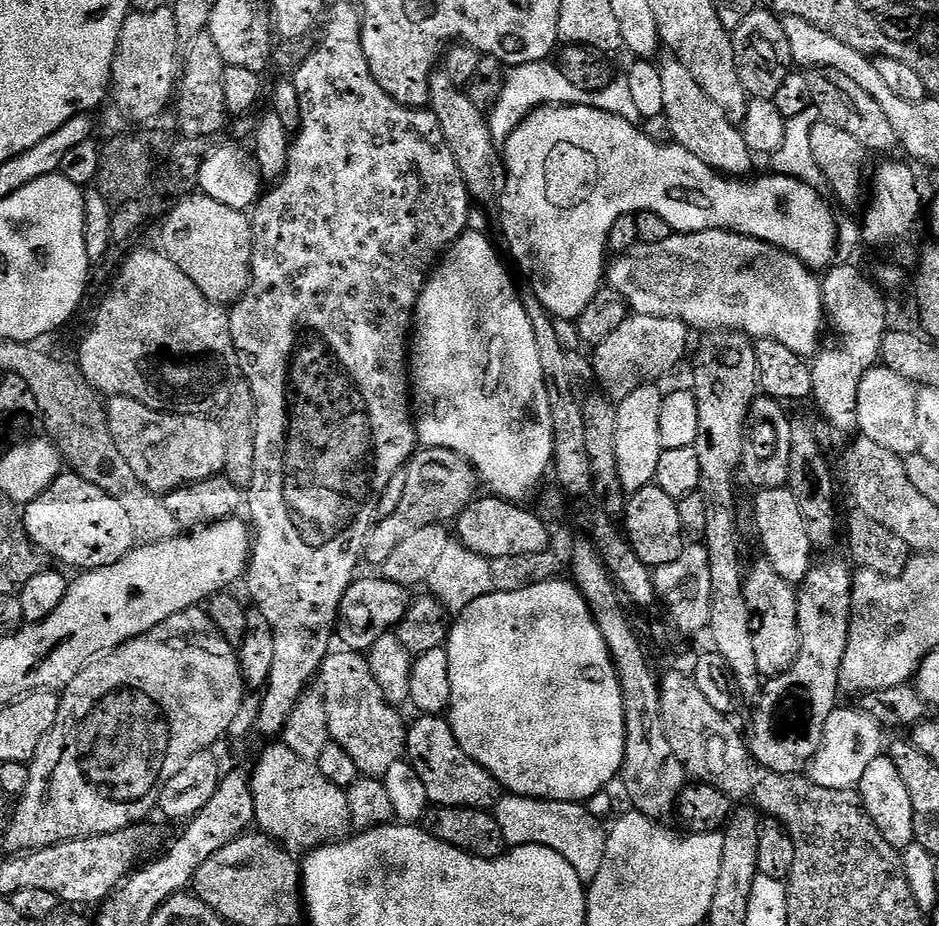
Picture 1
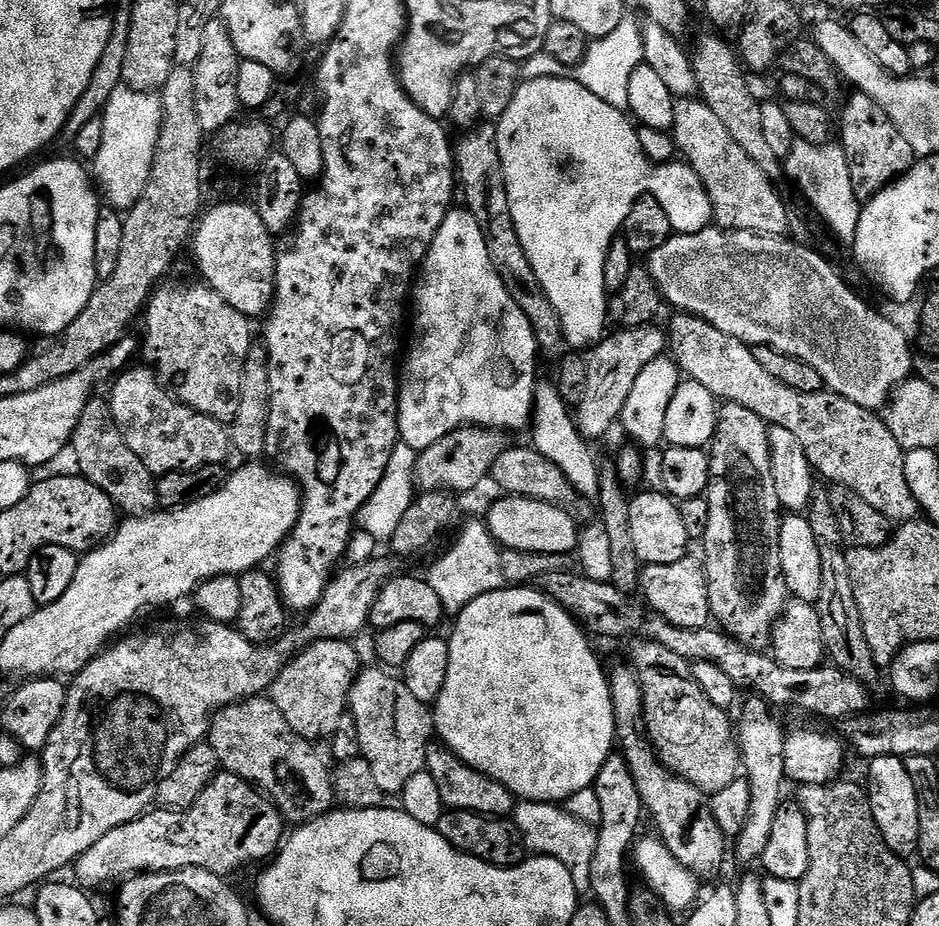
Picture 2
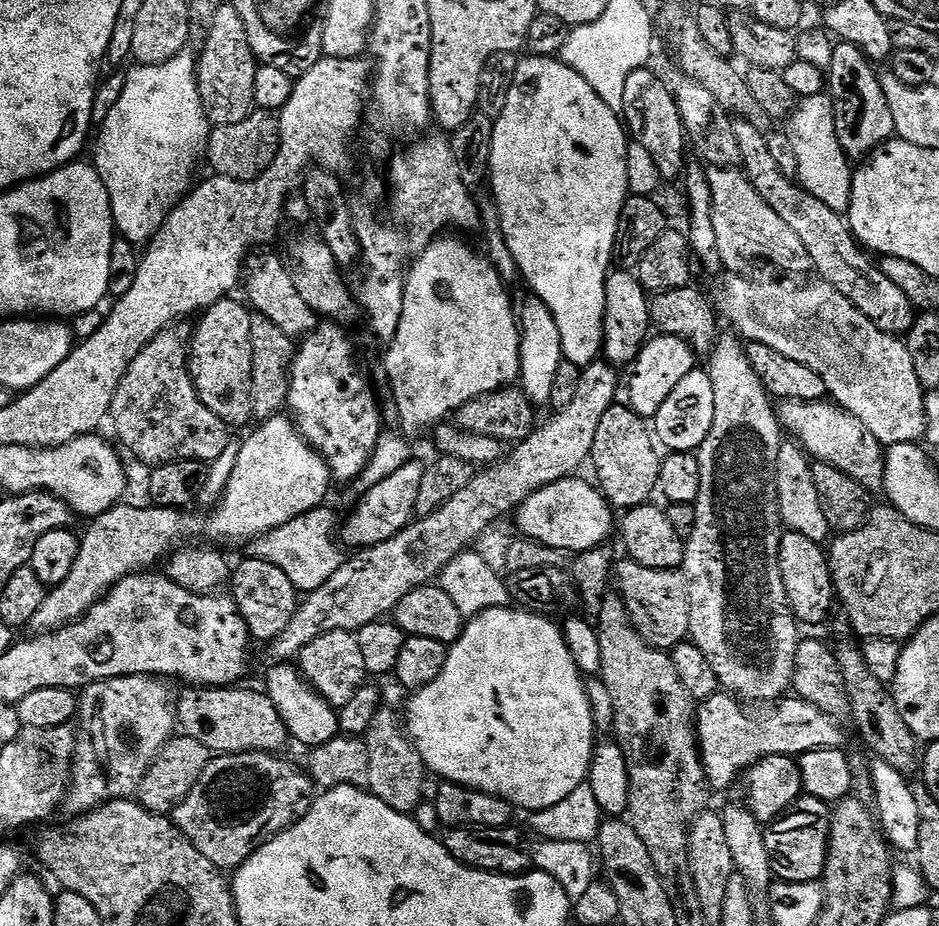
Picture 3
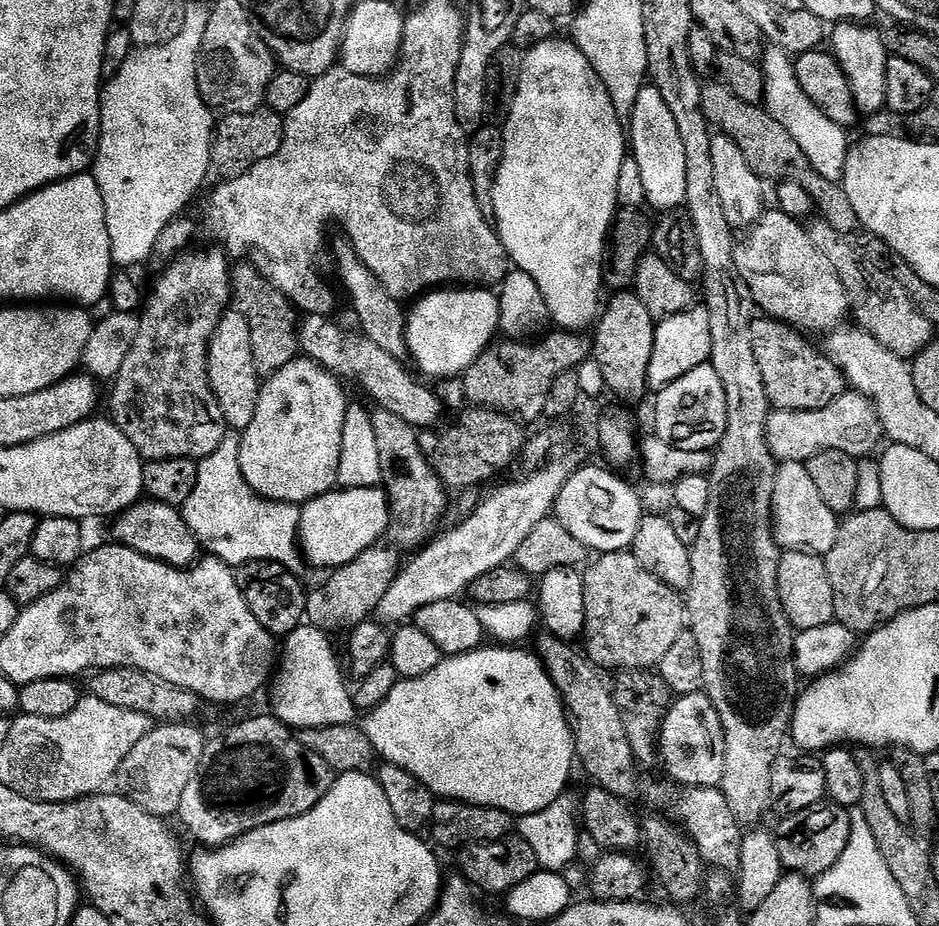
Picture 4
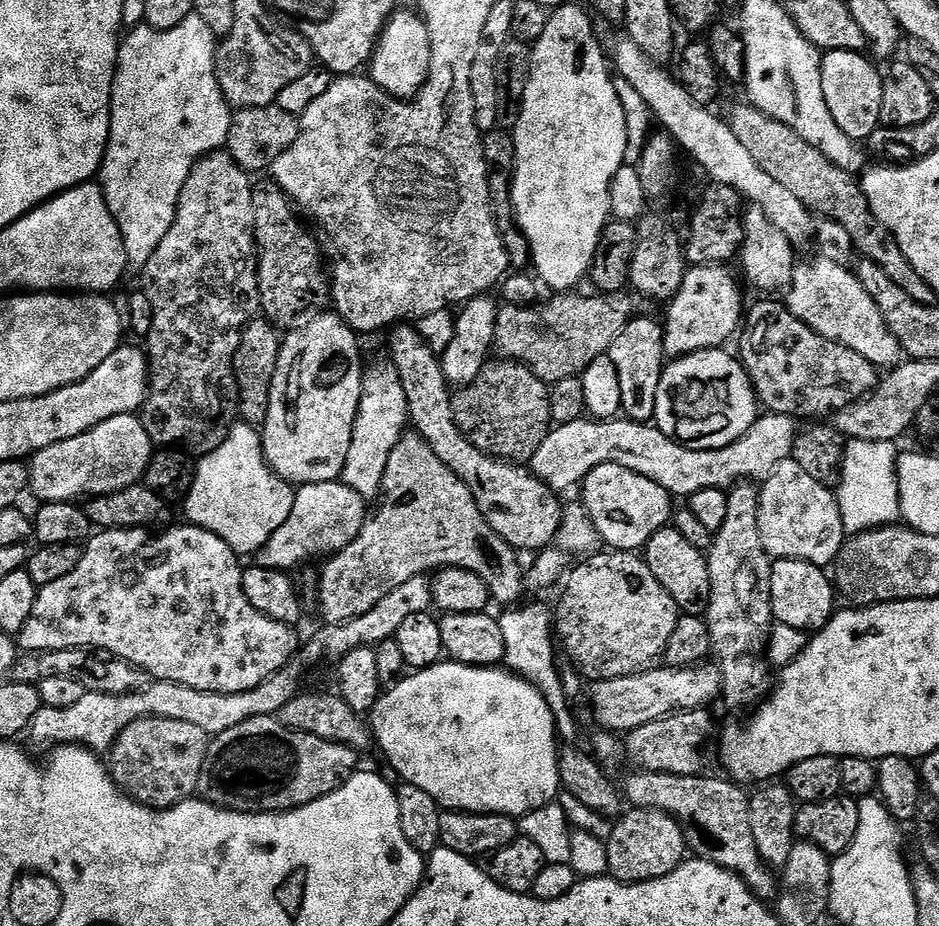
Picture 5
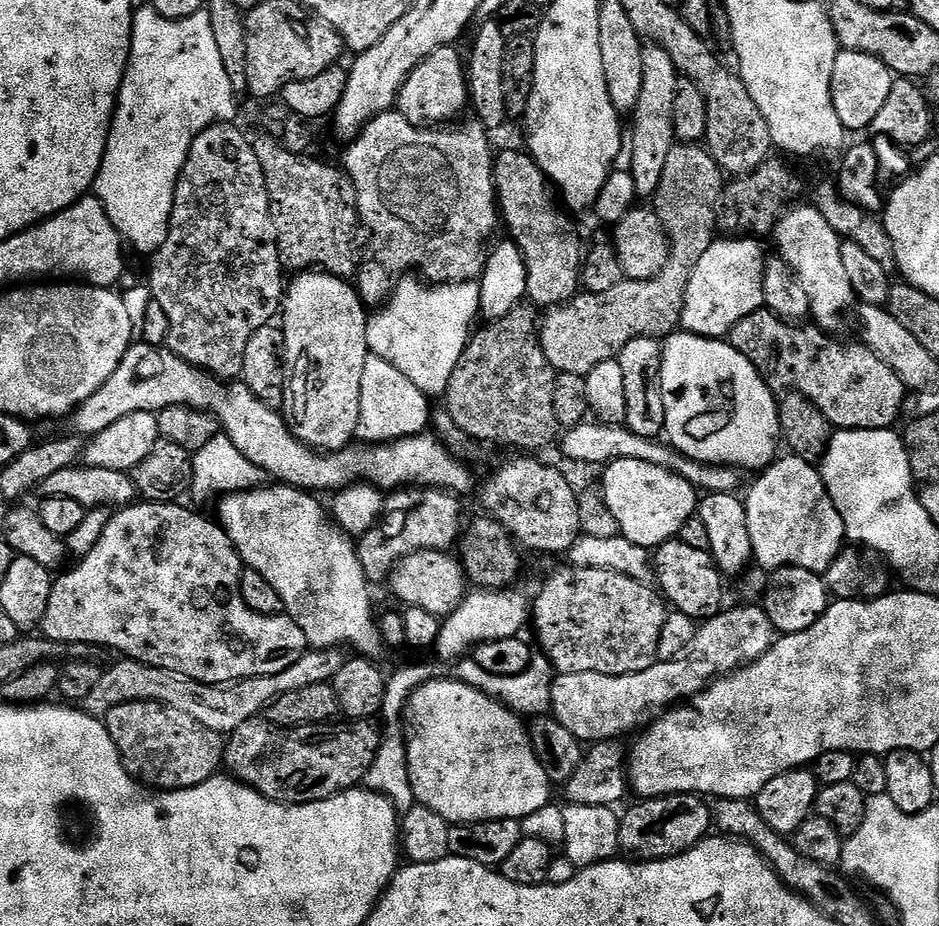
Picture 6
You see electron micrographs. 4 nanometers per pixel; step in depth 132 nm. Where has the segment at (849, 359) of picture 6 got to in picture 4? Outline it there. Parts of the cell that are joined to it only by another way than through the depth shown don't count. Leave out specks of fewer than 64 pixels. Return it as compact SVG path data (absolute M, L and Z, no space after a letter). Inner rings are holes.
M757 318L752 321L754 354L758 354L758 370L766 382L768 403L773 409L822 410L846 391L844 371L828 356L827 351L815 348L803 331L783 320Z

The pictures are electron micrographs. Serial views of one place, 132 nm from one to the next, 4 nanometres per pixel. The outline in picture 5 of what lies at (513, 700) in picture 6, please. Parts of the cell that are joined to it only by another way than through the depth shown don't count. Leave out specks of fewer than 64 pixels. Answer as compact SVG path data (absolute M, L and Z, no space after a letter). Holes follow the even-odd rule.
M528 604L521 610L520 616L522 619L528 620L528 633L525 636L514 636L514 634L508 636L504 655L507 671L516 673L526 682L535 686L538 694L542 694L542 698L546 698L546 706L550 706L559 731L563 735L565 732L566 735L572 736L576 732L576 720L572 717L572 708L568 705L571 704L570 698L565 694L558 659L556 660L556 654L552 650L552 644L554 648L553 609L547 608L544 604Z

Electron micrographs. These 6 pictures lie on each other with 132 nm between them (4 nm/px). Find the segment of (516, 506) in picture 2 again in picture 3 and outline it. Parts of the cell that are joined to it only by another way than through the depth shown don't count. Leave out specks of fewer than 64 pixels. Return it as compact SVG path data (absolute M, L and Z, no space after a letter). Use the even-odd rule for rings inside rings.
M580 478L559 480L526 498L514 513L516 528L521 537L532 540L554 550L562 550L565 554L589 552L591 548L599 548L605 543L608 535L613 535L614 509L605 499L599 487L591 486Z

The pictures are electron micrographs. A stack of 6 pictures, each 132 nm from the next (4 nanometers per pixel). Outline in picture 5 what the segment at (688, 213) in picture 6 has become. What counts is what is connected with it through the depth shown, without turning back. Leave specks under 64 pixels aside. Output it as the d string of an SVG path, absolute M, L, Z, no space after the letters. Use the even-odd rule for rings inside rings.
M628 290L602 292L591 294L592 296L572 295L576 294L552 294L549 295L549 300L542 301L541 299L527 306L505 303L496 314L495 351L505 360L519 360L539 380L551 386L562 382L567 376L580 376L589 371L595 365L592 363L599 356L601 359L607 353L609 346L614 342L614 338L618 338L620 331L645 311L645 297Z

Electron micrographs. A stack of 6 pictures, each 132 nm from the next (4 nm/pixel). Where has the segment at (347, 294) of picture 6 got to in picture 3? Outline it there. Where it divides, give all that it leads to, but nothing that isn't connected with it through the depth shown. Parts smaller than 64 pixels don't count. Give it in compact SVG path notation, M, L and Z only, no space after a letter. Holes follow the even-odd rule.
M287 415L269 416L263 422L265 424L261 428L254 429L240 444L240 452L236 455L230 482L218 505L213 509L214 516L208 522L208 536L212 539L209 541L220 542L216 540L264 535L278 526L286 526L286 522L321 507L327 501L324 499L328 496L330 474L323 456L300 436Z

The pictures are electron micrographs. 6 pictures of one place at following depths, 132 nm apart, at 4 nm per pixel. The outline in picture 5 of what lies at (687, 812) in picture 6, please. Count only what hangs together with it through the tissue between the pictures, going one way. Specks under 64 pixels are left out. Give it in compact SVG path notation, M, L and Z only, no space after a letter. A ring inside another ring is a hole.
M633 807L628 811L632 812L625 811L615 821L617 824L613 826L612 833L606 837L607 875L614 880L620 880L623 884L637 884L662 878L684 863L686 859L684 832L673 816L657 808Z

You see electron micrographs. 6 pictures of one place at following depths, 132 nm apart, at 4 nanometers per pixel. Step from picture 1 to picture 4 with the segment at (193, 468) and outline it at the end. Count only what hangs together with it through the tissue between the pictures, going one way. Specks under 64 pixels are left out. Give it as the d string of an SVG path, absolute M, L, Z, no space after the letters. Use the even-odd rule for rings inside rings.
M185 250L171 261L172 264L156 280L156 289L151 289L146 300L146 307L140 316L140 329L138 338L134 338L134 346L130 346L130 354L126 354L126 362L122 362L122 370L116 375L112 388L112 413L111 419L115 421L122 432L126 434L137 447L145 461L149 460L169 460L170 458L186 458L197 462L204 457L214 454L218 446L222 446L225 436L229 435L230 429L224 420L220 399L214 394L212 383L208 380L208 351L212 345L216 331L218 330L225 312L229 311L234 300L234 284L232 288L232 272L228 269L229 257L223 251L220 252L192 252Z

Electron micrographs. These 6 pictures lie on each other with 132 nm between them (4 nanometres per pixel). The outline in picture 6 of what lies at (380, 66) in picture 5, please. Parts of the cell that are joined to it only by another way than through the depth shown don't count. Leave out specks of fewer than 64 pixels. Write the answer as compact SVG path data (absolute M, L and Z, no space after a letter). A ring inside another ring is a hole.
M452 46L434 50L434 54L430 54L413 72L409 72L400 87L400 93L396 96L395 111L402 113L409 122L419 128L447 125L457 119L455 116L463 108L469 107L466 64L456 50Z

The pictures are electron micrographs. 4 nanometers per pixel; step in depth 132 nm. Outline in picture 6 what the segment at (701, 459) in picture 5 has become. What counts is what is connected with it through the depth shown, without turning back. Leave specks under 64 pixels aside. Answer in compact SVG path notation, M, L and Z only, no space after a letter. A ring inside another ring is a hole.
M585 422L576 428L569 428L563 433L564 452L572 460L581 460L584 464L607 465L614 460L622 458L638 458L642 462L654 462L654 466L662 466L666 470L676 472L686 482L690 482L697 490L710 492L735 493L737 469L727 466L705 466L689 456L681 456L675 448L659 439L647 440L638 434L634 434L627 426L615 424L602 424L599 422ZM661 443L661 444L660 444Z

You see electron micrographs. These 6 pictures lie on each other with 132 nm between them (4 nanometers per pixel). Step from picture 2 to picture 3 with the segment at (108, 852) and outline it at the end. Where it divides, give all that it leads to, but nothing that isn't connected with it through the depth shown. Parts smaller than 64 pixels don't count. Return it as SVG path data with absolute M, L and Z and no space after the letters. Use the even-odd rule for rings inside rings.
M267 752L213 755L194 790L176 808L176 827L216 868L240 868L266 841L312 809L312 777L303 767L291 768L280 758Z

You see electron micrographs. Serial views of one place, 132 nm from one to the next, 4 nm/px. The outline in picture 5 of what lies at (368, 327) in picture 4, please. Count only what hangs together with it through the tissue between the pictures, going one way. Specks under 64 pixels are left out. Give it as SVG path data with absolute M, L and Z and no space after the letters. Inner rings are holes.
M401 322L395 325L387 336L388 352L392 355L389 356L390 363L396 367L402 390L406 390L408 419L420 439L426 442L426 446L430 446L430 450L434 450L434 454L438 454L438 458L442 458L442 462L446 462L446 466L450 466L450 470L454 470L454 474L458 474L458 478L468 487L470 494L474 494L474 502L478 502L482 518L511 548L517 550L525 548L526 551L532 552L531 554L536 554L549 547L562 526L564 504L561 497L552 491L550 485L538 479L531 467L520 462L501 460L499 456L489 456L487 452L478 450L478 446L471 444L462 434L462 430L458 430L452 413L453 389L440 365L440 356L424 341L424 335L420 333L419 327Z

